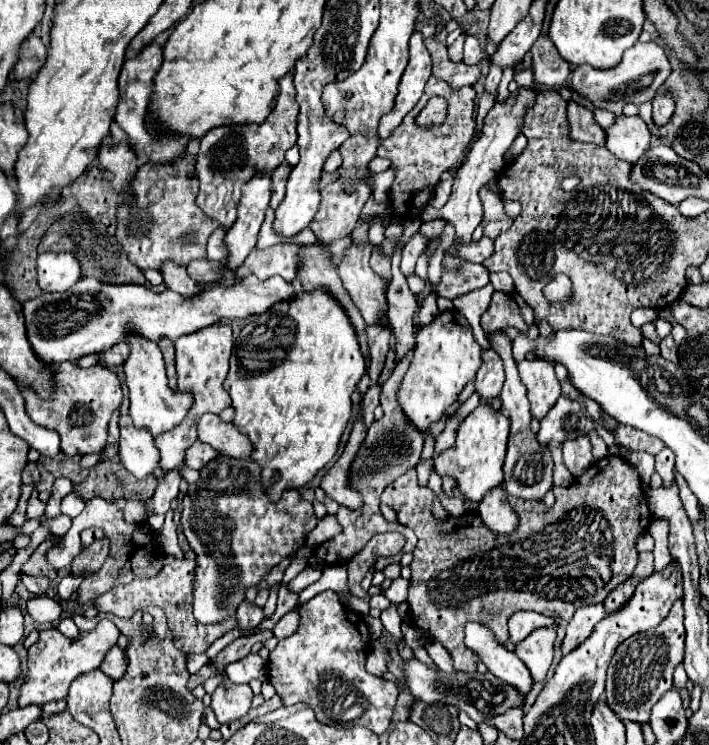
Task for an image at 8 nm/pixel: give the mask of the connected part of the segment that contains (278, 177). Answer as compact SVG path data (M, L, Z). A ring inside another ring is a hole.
M282 164L276 172L274 172L274 194L272 194L272 202L270 208L276 210L278 204L284 200L284 186L286 186L286 178L288 178L288 166Z

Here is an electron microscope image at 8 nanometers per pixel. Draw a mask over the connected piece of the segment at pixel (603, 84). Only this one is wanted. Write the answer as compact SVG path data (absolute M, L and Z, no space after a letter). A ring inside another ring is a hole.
M638 42L624 52L622 62L616 64L614 68L596 70L596 68L586 66L586 64L576 66L570 74L570 86L576 90L576 94L580 98L588 100L594 108L604 108L604 110L610 110L614 114L620 114L624 104L628 104L628 102L638 106L646 100L652 100L668 76L670 76L670 64L666 60L664 50L656 42L646 42L646 44ZM614 90L622 92L620 100L612 100Z

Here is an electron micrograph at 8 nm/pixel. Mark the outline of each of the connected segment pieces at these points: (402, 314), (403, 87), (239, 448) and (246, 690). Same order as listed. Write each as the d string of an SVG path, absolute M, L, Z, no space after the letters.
M396 248L391 258L392 284L386 292L388 298L388 320L396 336L396 352L410 352L416 346L414 322L412 316L418 310L416 294L406 284L406 278L400 271L402 248Z
M414 32L410 38L410 60L402 74L394 108L382 116L380 126L378 126L380 140L386 140L390 136L390 132L394 132L394 128L398 128L402 118L416 106L430 74L432 74L430 54L422 42L422 34Z
M204 414L198 420L198 442L210 444L214 450L226 456L250 458L252 444L232 424L222 422L216 414Z
M224 678L212 694L210 708L214 710L216 720L220 724L226 724L242 718L250 710L250 702L252 690L248 684L234 684L228 678Z

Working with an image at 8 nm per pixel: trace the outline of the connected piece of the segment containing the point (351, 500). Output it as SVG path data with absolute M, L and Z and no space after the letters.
M362 408L354 418L354 428L350 434L350 440L344 448L344 454L338 458L338 462L332 466L332 470L322 478L320 488L326 492L326 496L330 496L334 502L338 502L340 506L346 506L350 510L358 510L362 508L362 496L360 492L350 488L350 464L354 460L354 456L358 454L358 448L362 446L362 440L366 438L366 426L364 426L364 416L362 416Z

